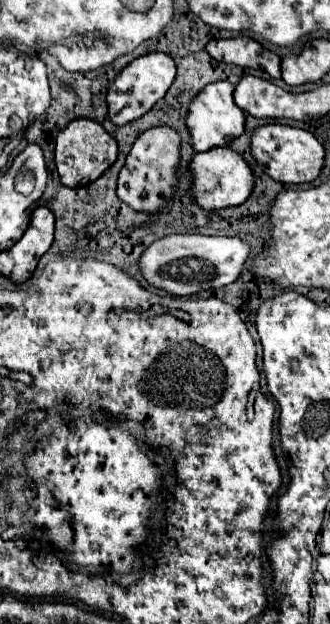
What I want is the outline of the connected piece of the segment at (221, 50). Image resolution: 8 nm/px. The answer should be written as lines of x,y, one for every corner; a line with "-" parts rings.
232,37
232,39
218,39
206,45
206,51
216,61
224,61
238,67
252,67
264,69
272,79
280,79
280,57
272,51
266,51
260,43
250,37

